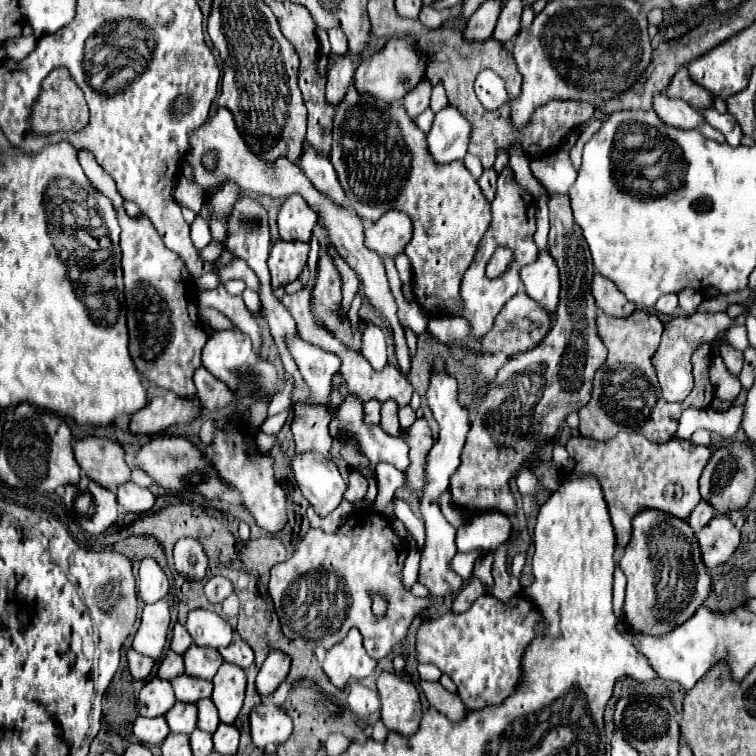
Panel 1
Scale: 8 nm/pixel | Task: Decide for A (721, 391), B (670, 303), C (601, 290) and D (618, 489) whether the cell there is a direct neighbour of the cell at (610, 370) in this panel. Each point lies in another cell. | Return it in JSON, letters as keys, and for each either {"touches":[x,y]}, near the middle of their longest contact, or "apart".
{"A":{"touches":[708,376]},"B":{"touches":[656,313]},"C":{"touches":[616,316]},"D":{"touches":[630,431]}}

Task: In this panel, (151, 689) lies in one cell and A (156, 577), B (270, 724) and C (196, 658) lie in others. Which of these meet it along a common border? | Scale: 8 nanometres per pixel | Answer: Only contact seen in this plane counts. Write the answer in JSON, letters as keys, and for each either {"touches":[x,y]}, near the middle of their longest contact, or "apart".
{"A":"apart","B":"apart","C":"apart"}

